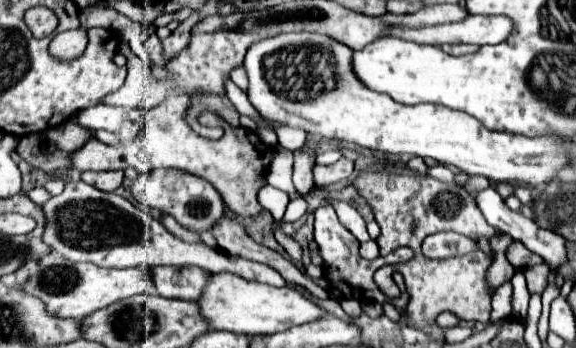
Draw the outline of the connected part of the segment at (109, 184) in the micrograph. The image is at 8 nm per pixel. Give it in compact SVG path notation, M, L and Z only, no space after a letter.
M85 171L81 175L81 179L101 191L115 191L121 181L123 181L123 171L105 171L105 173L97 173L97 171Z

